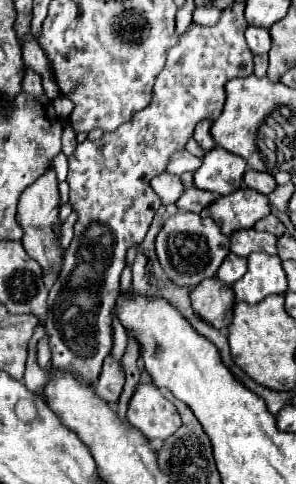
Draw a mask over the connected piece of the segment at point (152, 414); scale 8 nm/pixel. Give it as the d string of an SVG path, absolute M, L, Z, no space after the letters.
M143 384L135 390L129 402L127 420L131 426L141 430L147 440L153 440L149 445L156 452L162 448L161 440L167 440L181 426L177 408L151 384Z

